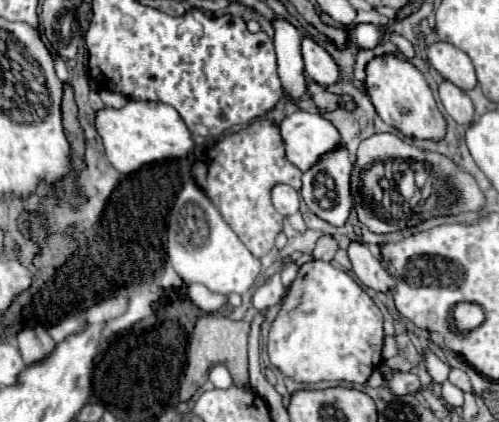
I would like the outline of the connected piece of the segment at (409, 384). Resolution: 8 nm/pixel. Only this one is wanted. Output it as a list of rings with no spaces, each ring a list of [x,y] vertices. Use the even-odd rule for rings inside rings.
[[[382,362],[378,366],[382,378],[384,378],[384,386],[394,394],[394,396],[406,396],[406,394],[412,394],[412,392],[418,392],[420,390],[420,380],[410,374],[410,372],[394,372],[386,366],[386,362]]]

